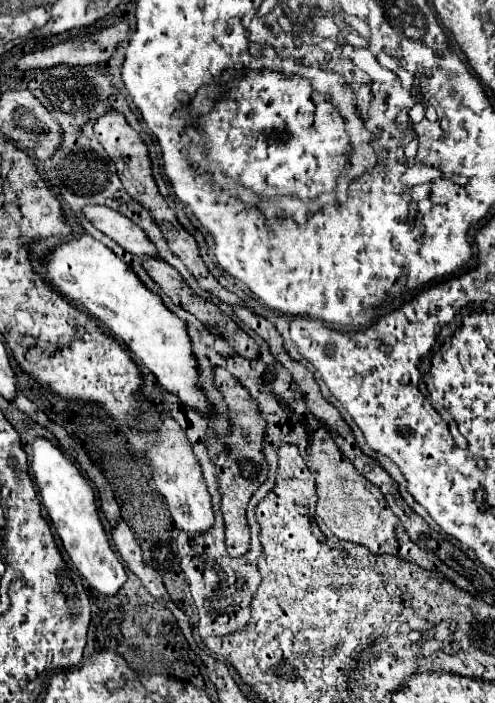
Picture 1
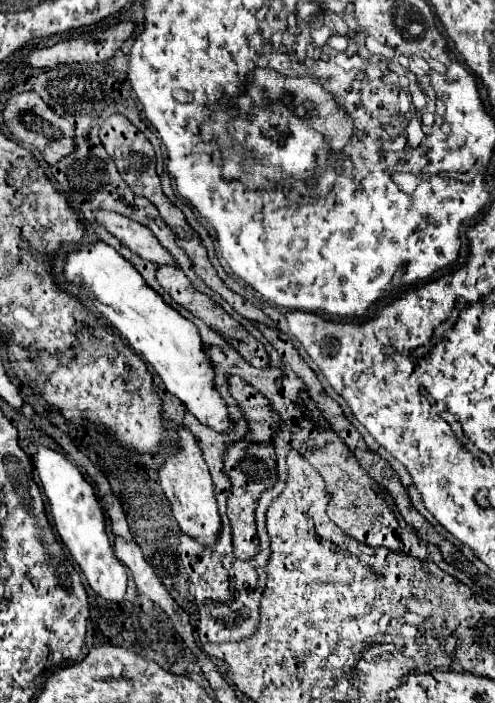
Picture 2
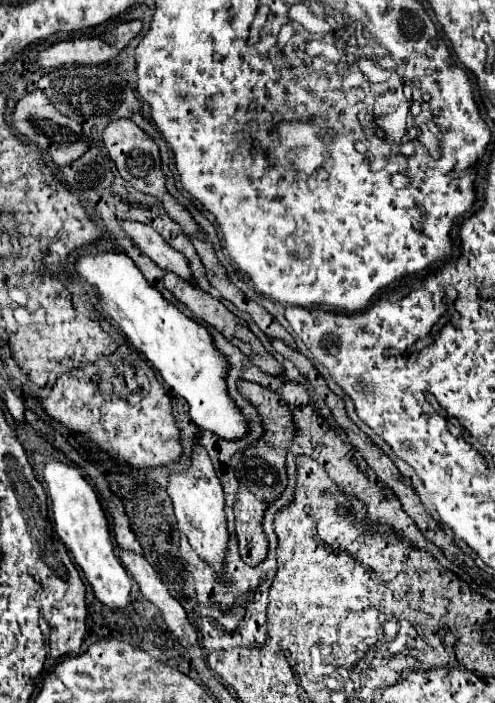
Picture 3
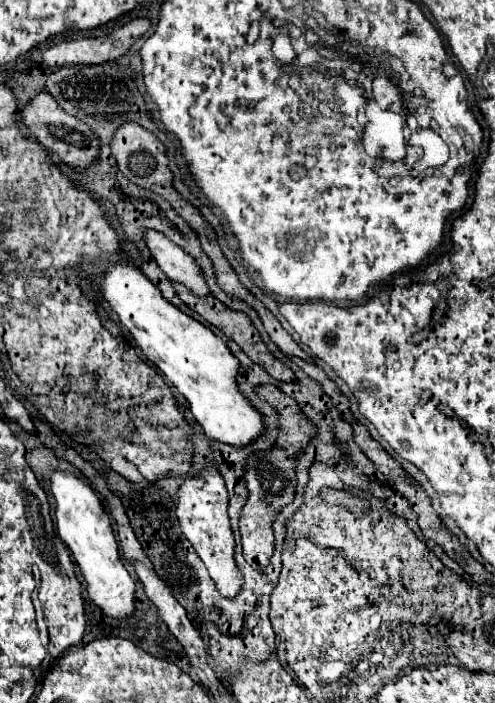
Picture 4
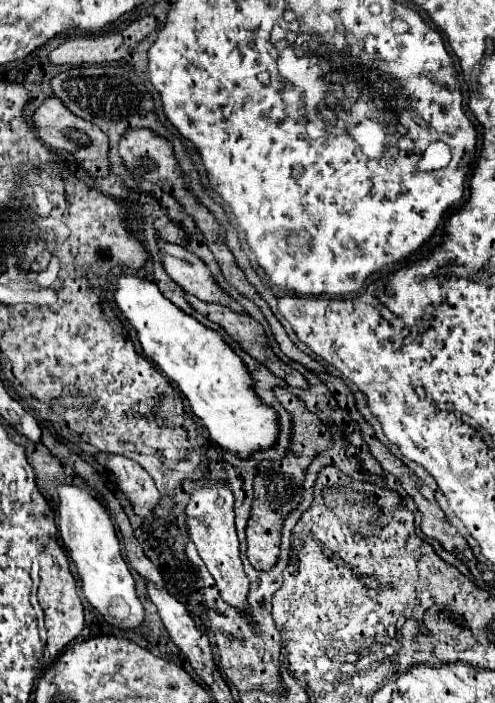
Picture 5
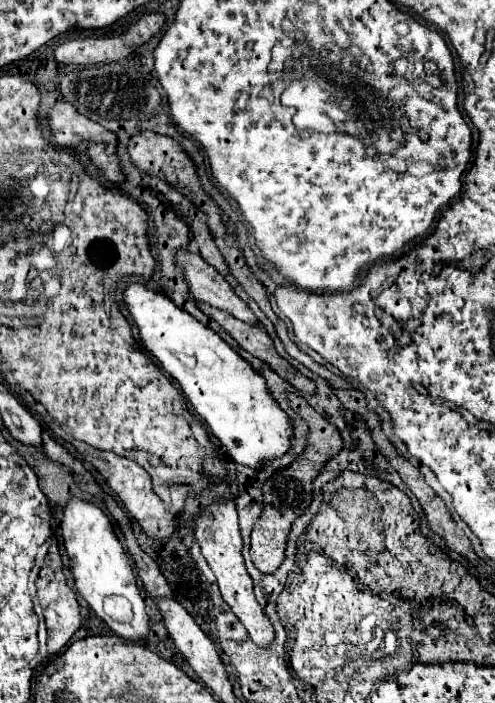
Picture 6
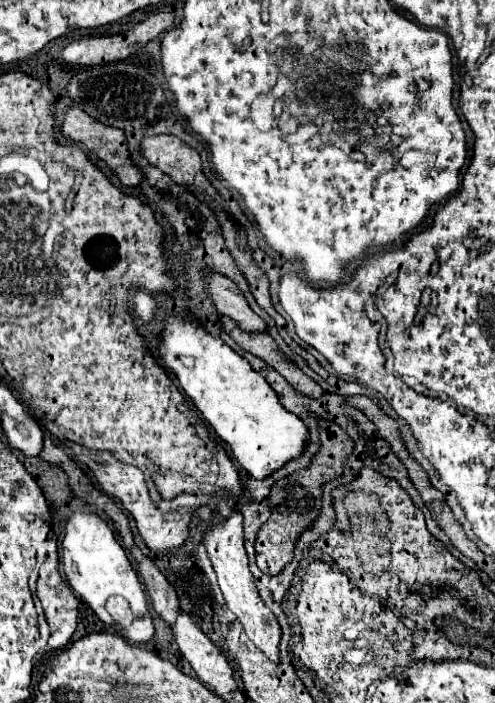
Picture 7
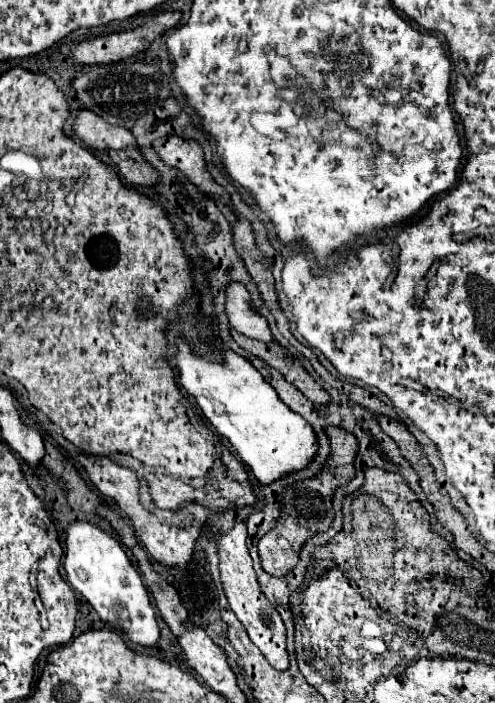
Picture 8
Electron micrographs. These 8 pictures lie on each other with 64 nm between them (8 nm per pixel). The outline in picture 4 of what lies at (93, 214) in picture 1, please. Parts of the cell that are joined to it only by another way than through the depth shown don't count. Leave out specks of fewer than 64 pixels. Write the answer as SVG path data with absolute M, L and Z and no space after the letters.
M144 230L144 242L150 248L158 266L162 268L162 272L170 280L188 286L198 296L208 294L208 286L202 278L202 270L196 266L192 256L188 256L182 248L176 248L174 242L170 242L164 234L156 230Z

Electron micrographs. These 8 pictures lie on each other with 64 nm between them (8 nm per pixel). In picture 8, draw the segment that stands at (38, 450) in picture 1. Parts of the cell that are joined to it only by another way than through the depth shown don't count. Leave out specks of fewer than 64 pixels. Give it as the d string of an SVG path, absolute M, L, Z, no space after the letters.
M74 520L66 530L66 548L64 548L64 570L70 586L80 592L88 604L98 612L104 622L112 626L118 624L118 614L114 610L116 602L124 602L130 614L128 640L140 646L154 646L160 638L160 630L156 624L156 614L150 604L148 592L142 584L140 574L130 564L128 556L120 548L120 544L106 534L96 522L90 520Z

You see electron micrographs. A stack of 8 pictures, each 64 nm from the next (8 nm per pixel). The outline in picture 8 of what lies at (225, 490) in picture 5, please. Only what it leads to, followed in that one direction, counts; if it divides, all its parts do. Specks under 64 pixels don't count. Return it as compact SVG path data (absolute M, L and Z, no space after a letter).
M236 520L236 524L218 536L214 542L220 558L220 580L230 604L230 610L236 614L236 618L242 622L246 628L250 640L260 648L260 652L266 656L266 660L276 668L276 670L286 670L288 668L288 654L286 654L286 628L280 618L280 614L268 604L264 594L260 592L256 572L252 568L252 558L246 548L246 526Z

